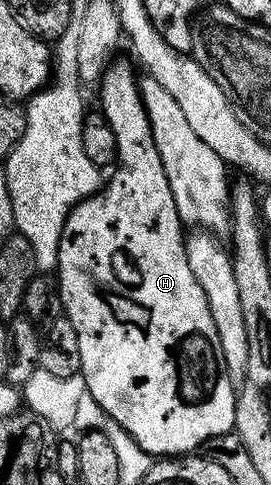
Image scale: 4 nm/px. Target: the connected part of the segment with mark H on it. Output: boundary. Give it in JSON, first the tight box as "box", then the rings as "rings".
{"box":[55,57,237,457],"rings":[[[119,57],[113,58],[104,75],[100,78],[99,110],[103,111],[106,121],[110,121],[110,129],[114,129],[114,137],[118,141],[118,153],[112,180],[103,184],[102,190],[90,199],[84,199],[66,217],[66,225],[62,229],[62,241],[58,245],[58,261],[55,274],[60,284],[60,300],[64,306],[63,314],[74,325],[74,333],[78,333],[78,353],[80,354],[80,374],[84,376],[86,395],[91,398],[117,427],[126,429],[133,441],[147,455],[153,457],[183,457],[197,449],[203,448],[215,435],[224,435],[236,425],[237,388],[226,373],[226,361],[222,357],[222,345],[218,341],[218,329],[214,325],[214,317],[210,315],[210,305],[206,301],[206,293],[198,283],[198,277],[190,271],[190,261],[186,257],[184,240],[185,224],[180,222],[180,214],[174,205],[174,193],[170,193],[170,181],[166,181],[166,173],[162,169],[162,157],[158,157],[158,145],[154,145],[154,137],[150,129],[150,117],[144,108],[140,96],[140,84],[137,79],[137,68]]]}

